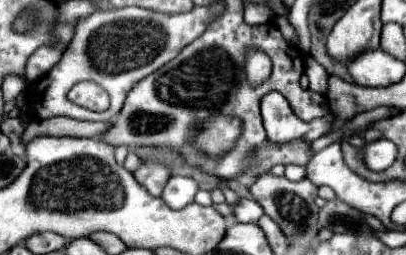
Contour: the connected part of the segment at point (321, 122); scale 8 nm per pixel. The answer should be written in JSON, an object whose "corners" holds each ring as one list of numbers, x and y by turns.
{"corners":[[269,91,261,99,261,115,265,117,265,131,269,143,289,143,295,139,315,141,329,131,333,121,333,113,311,123,301,121,293,115,287,99,279,91]]}

